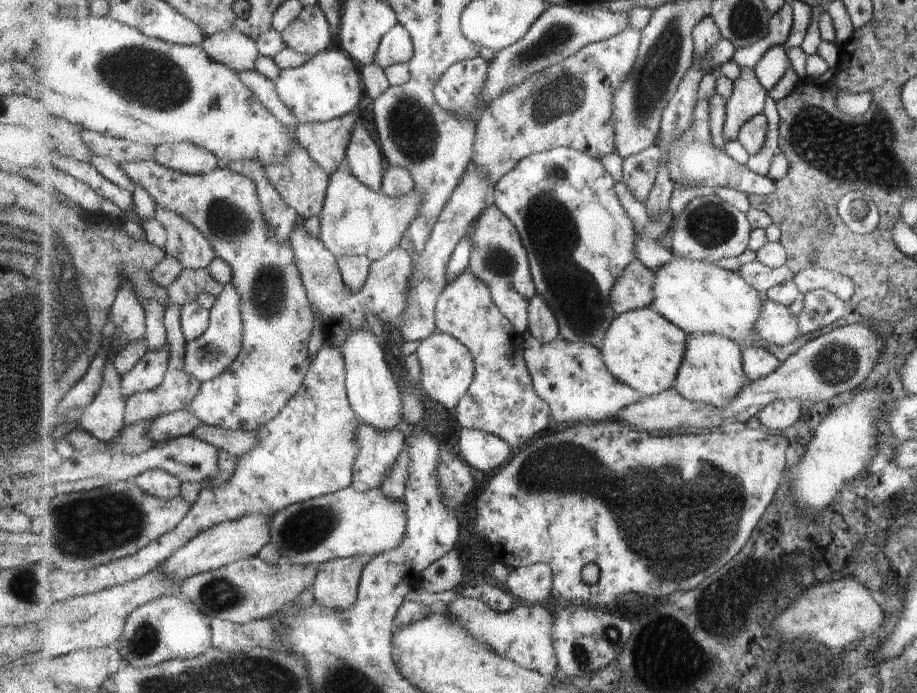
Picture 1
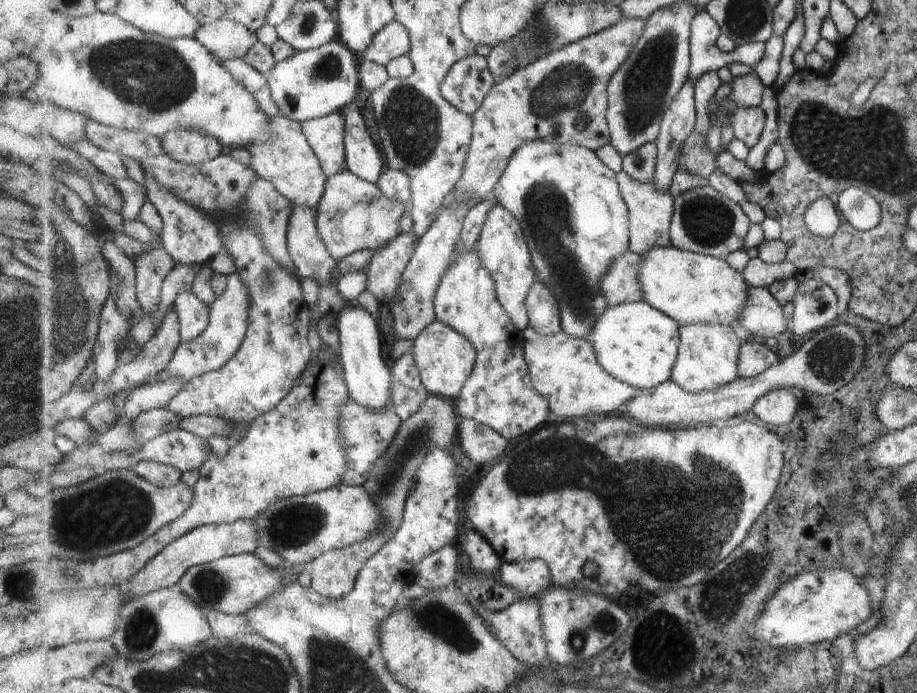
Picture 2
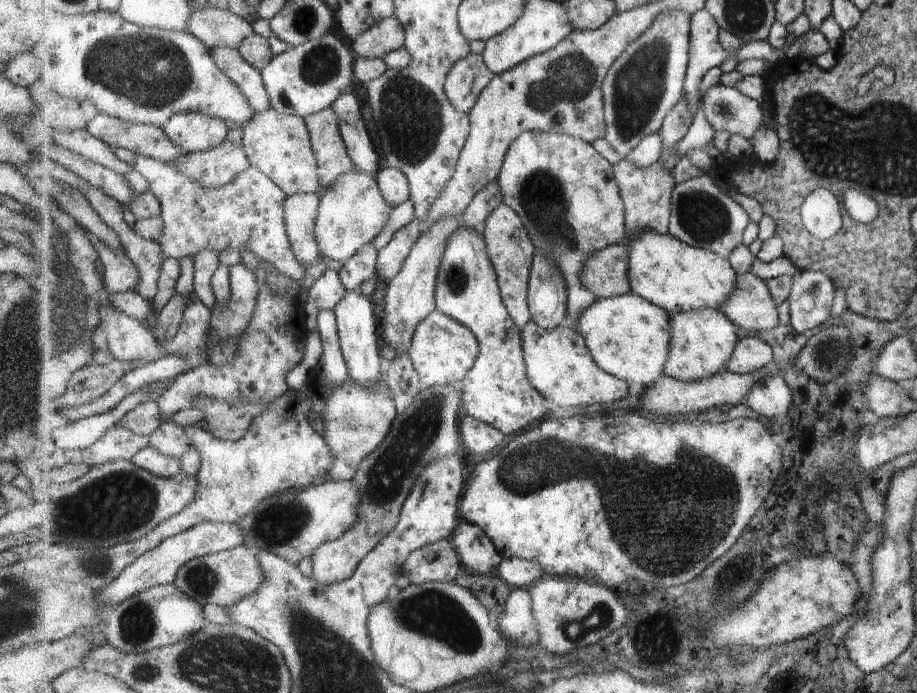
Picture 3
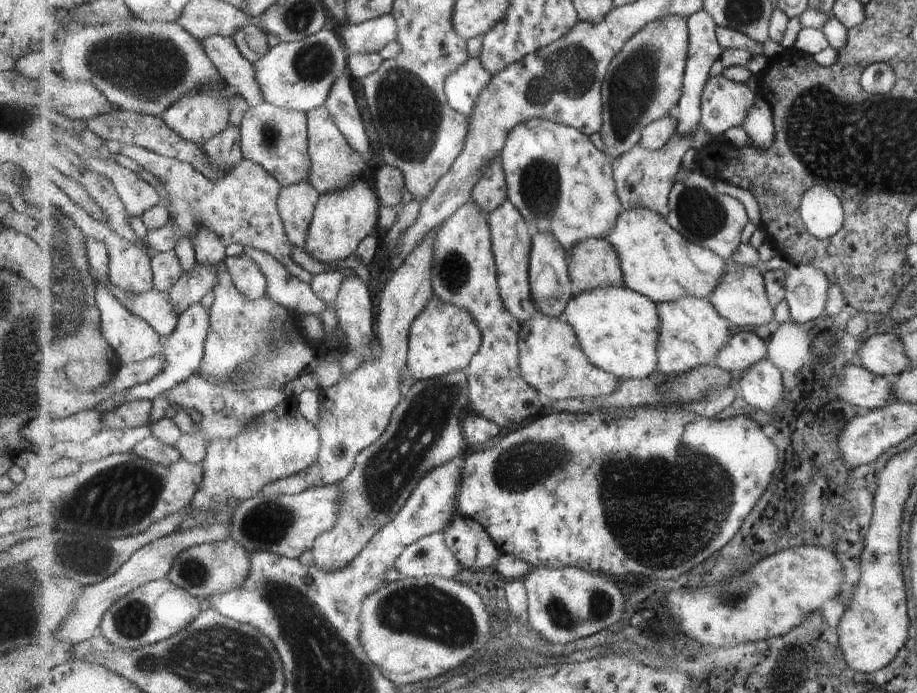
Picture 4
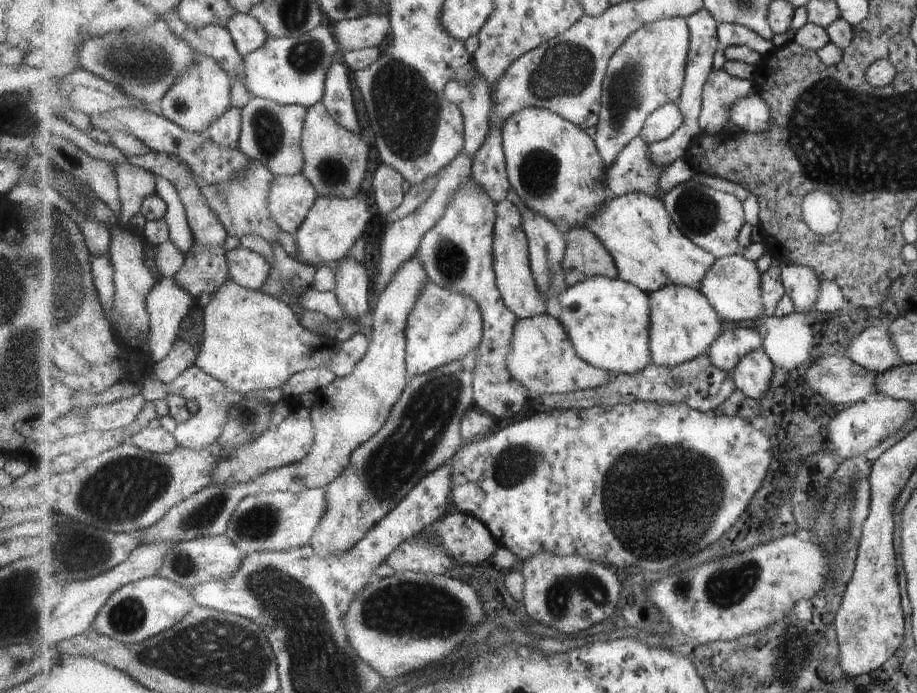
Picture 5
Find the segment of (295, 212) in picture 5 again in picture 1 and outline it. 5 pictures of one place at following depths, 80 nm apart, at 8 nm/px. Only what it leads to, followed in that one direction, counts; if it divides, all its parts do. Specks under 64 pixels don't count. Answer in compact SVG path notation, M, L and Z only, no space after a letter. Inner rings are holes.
M301 218L289 238L289 246L295 254L295 264L302 275L303 286L306 287L310 305L321 318L320 331L325 346L343 348L347 336L353 328L365 328L367 314L375 314L382 321L384 331L387 326L395 329L403 326L403 314L407 309L407 292L410 290L411 274L414 274L411 252L395 246L385 258L375 260L370 269L367 285L359 293L347 291L335 254L325 246L320 238L315 238L304 229L305 218Z

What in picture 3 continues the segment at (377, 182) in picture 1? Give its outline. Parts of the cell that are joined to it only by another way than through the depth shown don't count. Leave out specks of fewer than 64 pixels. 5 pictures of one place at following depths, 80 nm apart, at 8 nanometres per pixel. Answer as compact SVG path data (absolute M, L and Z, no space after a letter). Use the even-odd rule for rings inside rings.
M345 90L335 102L331 104L332 110L338 116L339 128L342 132L343 141L346 143L347 151L359 171L369 174L371 177L380 172L377 152L373 146L373 140L365 128L365 120L361 114L359 98Z

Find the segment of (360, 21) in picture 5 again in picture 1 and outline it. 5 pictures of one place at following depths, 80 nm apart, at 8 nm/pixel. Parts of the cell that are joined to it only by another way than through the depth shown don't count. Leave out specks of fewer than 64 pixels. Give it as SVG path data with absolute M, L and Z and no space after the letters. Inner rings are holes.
M398 23L379 42L375 63L385 69L395 64L408 64L413 58L413 52L414 44L409 30Z

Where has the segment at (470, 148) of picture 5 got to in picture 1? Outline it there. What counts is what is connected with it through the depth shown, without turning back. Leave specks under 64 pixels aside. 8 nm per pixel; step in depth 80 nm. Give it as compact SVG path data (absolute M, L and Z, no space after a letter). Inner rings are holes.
M480 57L451 66L435 86L439 106L459 115L479 117L483 102L479 94L489 80L489 68L490 62Z

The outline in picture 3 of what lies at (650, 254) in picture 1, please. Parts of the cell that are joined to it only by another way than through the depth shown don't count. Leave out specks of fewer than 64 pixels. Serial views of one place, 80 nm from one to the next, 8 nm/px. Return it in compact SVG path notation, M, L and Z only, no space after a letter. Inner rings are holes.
M621 157L620 161L614 165L615 179L621 191L624 206L626 207L626 229L629 230L626 236L629 236L629 238L635 238L635 234L639 234L641 230L647 230L647 228L649 228L649 230L657 230L659 234L670 234L672 193L676 184L672 170L671 172L667 172L667 170L663 168L661 160L663 160L663 158L657 160L657 162L651 164L651 166L641 166L641 164L637 164L633 158Z

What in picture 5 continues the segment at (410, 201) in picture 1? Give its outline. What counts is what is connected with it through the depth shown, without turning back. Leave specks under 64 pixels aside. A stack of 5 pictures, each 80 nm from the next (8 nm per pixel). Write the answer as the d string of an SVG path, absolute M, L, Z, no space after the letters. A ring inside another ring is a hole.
M361 192L353 198L318 197L314 208L311 208L294 238L298 258L306 261L305 264L315 266L321 262L331 262L331 260L341 261L348 256L361 236L368 232L371 218L373 214Z

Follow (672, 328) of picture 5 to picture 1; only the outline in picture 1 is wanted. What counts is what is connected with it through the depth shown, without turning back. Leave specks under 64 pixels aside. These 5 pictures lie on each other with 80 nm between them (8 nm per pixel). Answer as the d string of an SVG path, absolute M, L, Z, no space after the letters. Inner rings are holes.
M687 334L686 358L674 388L685 398L723 408L749 384L742 359L741 348L734 339L725 338L723 334Z

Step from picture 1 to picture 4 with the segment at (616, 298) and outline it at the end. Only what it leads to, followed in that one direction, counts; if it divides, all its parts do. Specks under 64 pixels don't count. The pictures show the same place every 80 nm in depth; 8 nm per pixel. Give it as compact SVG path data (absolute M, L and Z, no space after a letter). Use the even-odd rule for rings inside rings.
M607 239L582 241L569 253L568 269L576 292L625 286L622 262Z

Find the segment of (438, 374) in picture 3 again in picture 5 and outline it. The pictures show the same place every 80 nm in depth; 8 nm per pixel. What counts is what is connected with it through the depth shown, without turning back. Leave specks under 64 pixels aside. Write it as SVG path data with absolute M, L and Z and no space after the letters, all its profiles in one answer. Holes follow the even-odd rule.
M428 278L423 294L416 302L415 308L407 323L406 337L408 340L406 367L410 378L430 373L432 370L445 366L450 362L465 358L471 351L475 351L482 343L484 322L480 306L469 295L460 291L444 289Z

